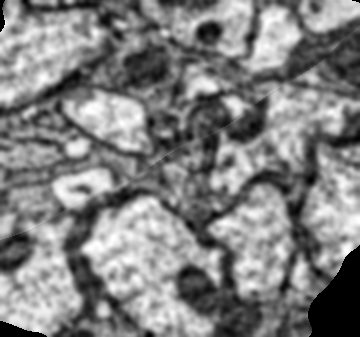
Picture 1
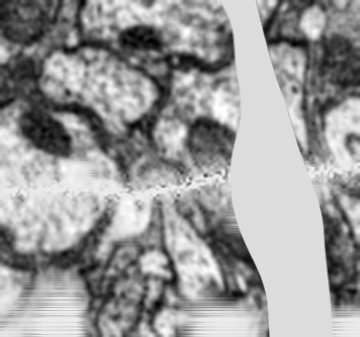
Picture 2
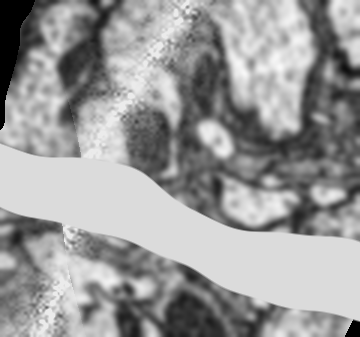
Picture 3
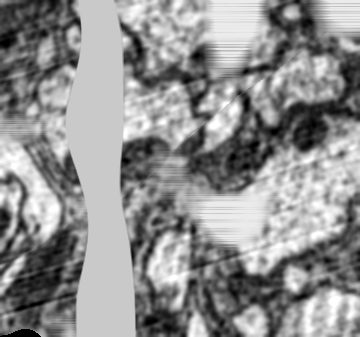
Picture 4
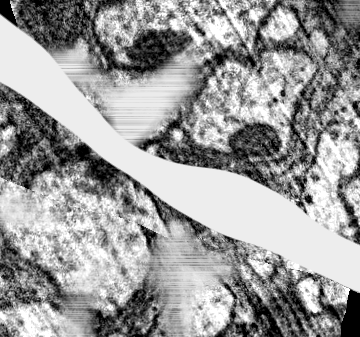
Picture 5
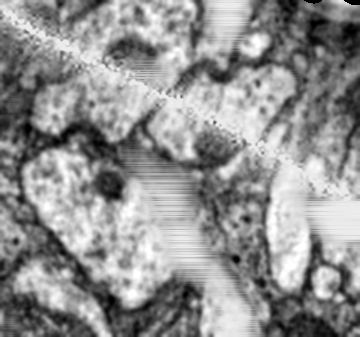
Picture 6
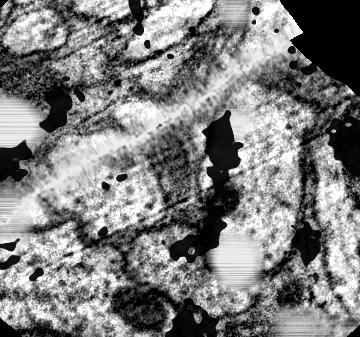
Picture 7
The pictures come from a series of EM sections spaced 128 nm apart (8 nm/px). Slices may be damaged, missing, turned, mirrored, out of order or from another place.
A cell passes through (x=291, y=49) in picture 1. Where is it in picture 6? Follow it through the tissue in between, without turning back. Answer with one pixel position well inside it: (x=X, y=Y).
(x=288, y=234)

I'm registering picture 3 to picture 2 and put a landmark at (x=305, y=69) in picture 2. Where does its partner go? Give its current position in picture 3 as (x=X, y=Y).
(x=41, y=272)

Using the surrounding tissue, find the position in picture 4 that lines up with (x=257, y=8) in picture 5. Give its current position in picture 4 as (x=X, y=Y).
(x=147, y=27)

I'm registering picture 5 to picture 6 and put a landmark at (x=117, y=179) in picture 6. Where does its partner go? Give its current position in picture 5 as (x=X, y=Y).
(x=138, y=202)

